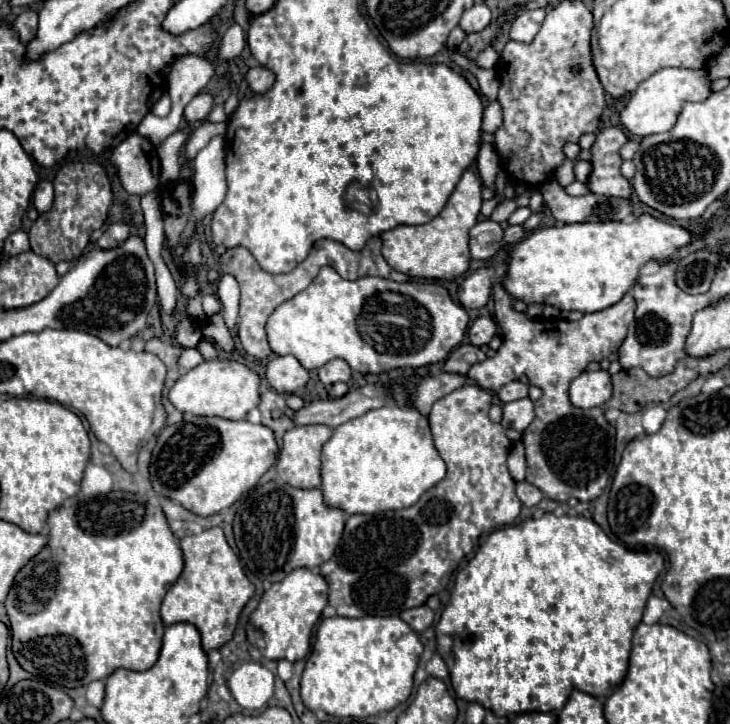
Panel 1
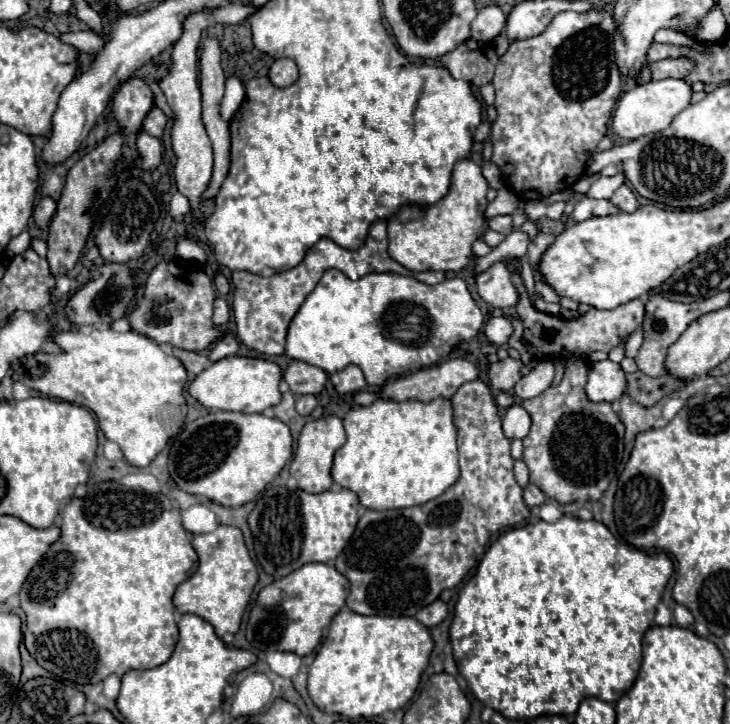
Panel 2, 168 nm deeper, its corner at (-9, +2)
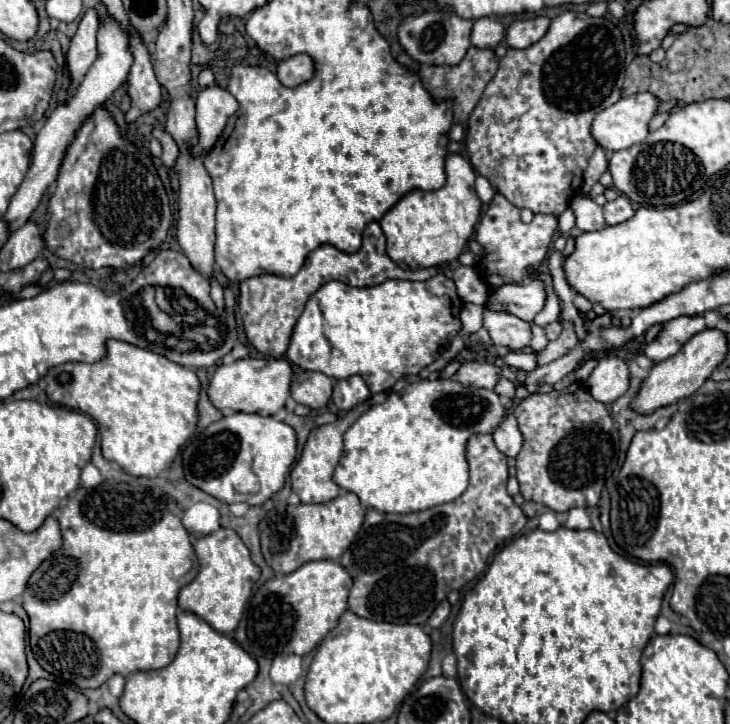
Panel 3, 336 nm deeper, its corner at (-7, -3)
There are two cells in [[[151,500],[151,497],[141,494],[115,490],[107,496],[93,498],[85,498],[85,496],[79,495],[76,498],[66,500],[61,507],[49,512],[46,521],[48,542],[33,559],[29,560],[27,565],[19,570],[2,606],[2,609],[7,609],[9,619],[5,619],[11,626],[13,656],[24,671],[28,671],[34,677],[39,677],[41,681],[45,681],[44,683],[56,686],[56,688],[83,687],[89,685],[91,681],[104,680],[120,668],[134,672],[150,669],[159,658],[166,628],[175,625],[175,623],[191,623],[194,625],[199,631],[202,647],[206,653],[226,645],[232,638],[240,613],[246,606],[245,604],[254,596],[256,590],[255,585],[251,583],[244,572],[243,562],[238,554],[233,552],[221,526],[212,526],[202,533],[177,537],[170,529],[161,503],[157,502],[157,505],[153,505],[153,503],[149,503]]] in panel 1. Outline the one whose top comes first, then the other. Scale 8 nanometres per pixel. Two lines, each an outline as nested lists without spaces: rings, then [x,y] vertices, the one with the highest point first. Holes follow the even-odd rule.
[[[124,490],[112,491],[107,496],[85,498],[79,495],[76,498],[66,500],[61,507],[49,512],[46,521],[48,542],[45,547],[29,560],[19,570],[13,580],[13,584],[2,609],[7,609],[7,623],[10,624],[12,637],[12,652],[16,661],[19,662],[24,671],[28,671],[34,677],[39,677],[46,684],[56,688],[76,688],[89,685],[91,681],[104,680],[117,669],[129,669],[134,672],[141,672],[150,669],[159,658],[162,647],[162,640],[166,625],[161,620],[160,609],[167,590],[177,581],[184,566],[183,554],[179,546],[179,537],[172,532],[166,514],[162,510],[161,503],[157,505],[149,503],[151,497],[131,493]]]
[[[212,526],[202,533],[179,537],[184,560],[183,571],[167,590],[160,609],[161,620],[166,628],[175,623],[194,625],[206,653],[229,642],[242,609],[256,590],[244,572],[243,562],[233,552],[223,531],[221,526]]]

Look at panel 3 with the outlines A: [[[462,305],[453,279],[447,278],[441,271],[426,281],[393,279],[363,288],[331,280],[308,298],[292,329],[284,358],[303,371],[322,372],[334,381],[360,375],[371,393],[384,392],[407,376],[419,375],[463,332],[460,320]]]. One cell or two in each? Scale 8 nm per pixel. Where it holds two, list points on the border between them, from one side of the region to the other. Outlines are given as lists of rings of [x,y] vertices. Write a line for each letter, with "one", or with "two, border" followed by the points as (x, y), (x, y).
A: one

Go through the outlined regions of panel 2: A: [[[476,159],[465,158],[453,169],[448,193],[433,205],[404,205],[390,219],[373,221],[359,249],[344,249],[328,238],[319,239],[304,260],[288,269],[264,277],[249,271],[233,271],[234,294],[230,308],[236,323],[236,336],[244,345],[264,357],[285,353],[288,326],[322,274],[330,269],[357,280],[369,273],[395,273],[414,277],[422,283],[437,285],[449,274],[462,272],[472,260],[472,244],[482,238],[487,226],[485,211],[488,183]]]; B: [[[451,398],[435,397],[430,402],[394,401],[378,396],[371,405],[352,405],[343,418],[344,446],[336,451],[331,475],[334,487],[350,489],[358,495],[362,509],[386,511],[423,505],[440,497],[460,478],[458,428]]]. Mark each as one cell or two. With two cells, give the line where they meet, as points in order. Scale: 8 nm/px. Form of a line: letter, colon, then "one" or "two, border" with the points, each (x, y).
A: two, border (387, 220), (387, 253), (394, 260), (411, 270), (443, 270), (449, 273)
B: one

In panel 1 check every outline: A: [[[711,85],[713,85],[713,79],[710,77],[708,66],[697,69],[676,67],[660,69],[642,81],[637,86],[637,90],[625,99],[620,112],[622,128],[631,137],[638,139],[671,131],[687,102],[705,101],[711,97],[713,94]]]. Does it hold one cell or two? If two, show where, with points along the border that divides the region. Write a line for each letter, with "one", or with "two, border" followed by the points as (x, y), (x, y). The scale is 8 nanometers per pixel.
A: one

